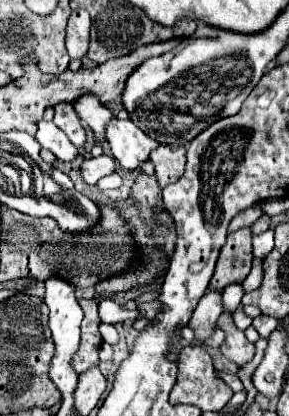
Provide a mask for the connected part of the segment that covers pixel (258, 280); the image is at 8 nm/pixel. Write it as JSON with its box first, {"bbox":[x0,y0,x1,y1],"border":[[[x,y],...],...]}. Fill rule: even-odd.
{"bbox":[243,259,263,287],"border":[[[253,259],[253,269],[247,275],[247,279],[243,281],[243,287],[261,287],[263,283],[263,267],[261,267],[261,259]]]}

